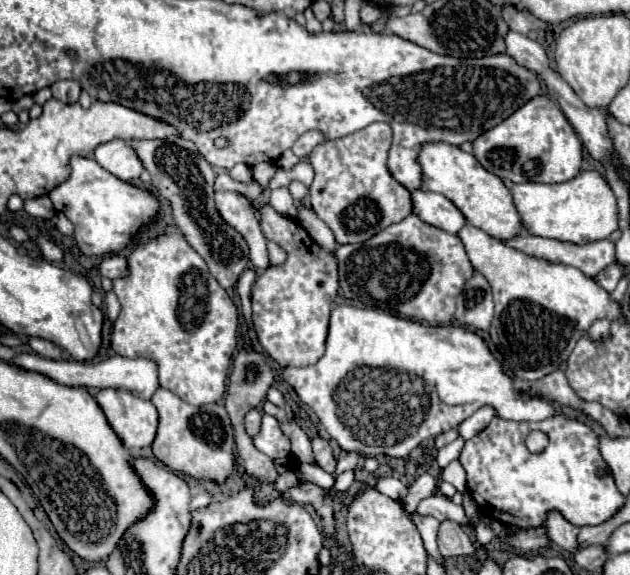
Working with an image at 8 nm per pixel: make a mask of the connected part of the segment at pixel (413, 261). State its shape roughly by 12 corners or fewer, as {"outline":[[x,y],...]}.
{"outline":[[416,214],[338,246],[344,298],[452,320],[474,272]]}

